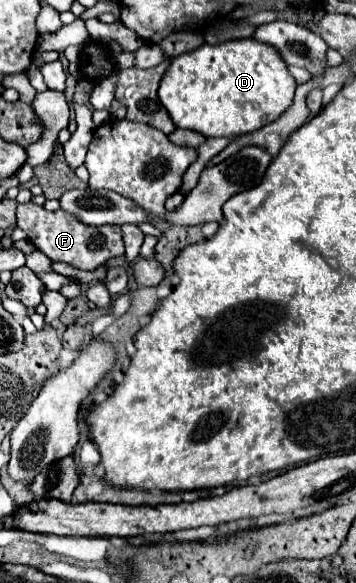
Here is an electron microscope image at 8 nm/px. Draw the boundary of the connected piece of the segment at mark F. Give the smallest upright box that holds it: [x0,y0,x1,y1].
[17,202,125,270]

